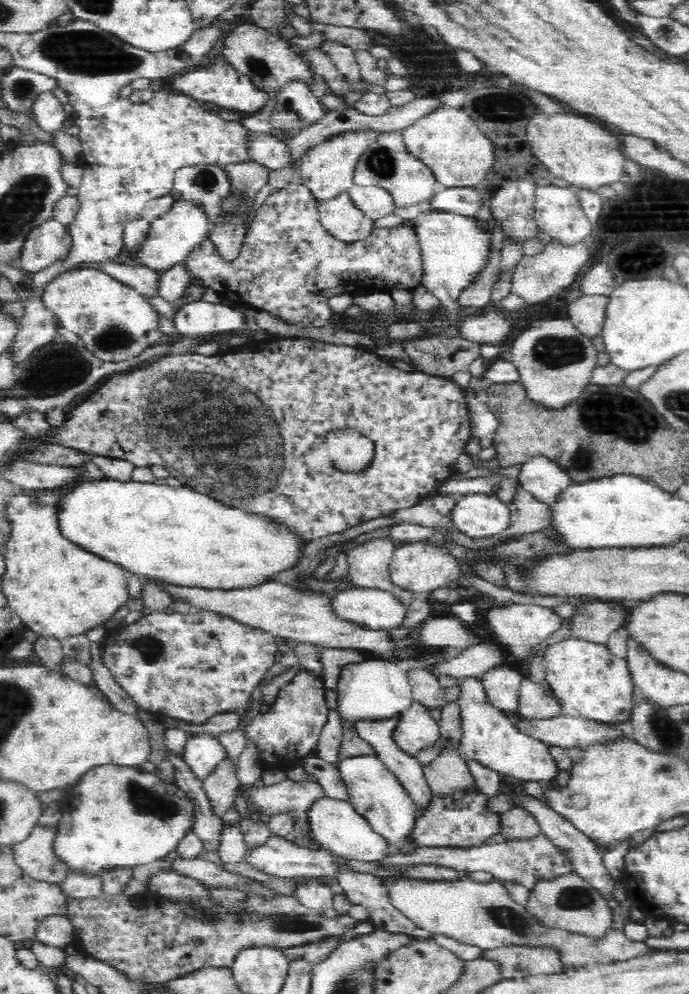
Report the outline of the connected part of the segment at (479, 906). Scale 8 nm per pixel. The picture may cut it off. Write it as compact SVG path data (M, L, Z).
M469 879L442 882L398 882L390 885L392 905L418 927L444 934L462 944L472 944L482 950L508 947L528 947L554 951L563 971L590 963L620 962L654 950L626 936L624 929L608 928L604 936L588 936L558 926L548 926L532 915L524 905L510 898L498 880L486 884L471 883Z

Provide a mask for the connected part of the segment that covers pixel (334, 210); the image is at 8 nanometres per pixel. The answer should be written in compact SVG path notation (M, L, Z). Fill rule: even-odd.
M348 191L328 200L316 198L316 212L322 226L334 238L347 243L366 238L375 226L374 221L356 208Z

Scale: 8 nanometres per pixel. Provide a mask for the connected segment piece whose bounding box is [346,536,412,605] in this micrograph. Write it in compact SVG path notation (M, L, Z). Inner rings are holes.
M390 536L370 539L346 554L349 580L358 588L382 589L409 605L412 593L392 582L389 566L397 544Z

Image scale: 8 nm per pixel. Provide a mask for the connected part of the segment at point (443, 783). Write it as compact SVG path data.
M452 745L445 746L430 764L422 766L426 783L431 792L448 794L450 790L474 786L465 758Z

